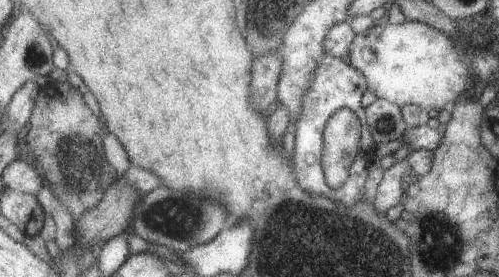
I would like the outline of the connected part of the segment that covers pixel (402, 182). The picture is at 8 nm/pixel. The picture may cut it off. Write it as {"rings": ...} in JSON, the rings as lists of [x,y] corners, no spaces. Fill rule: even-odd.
{"rings":[[[405,159],[385,169],[372,202],[377,213],[386,213],[390,207],[401,203],[401,199],[405,197],[405,188],[414,180],[413,171]]]}

